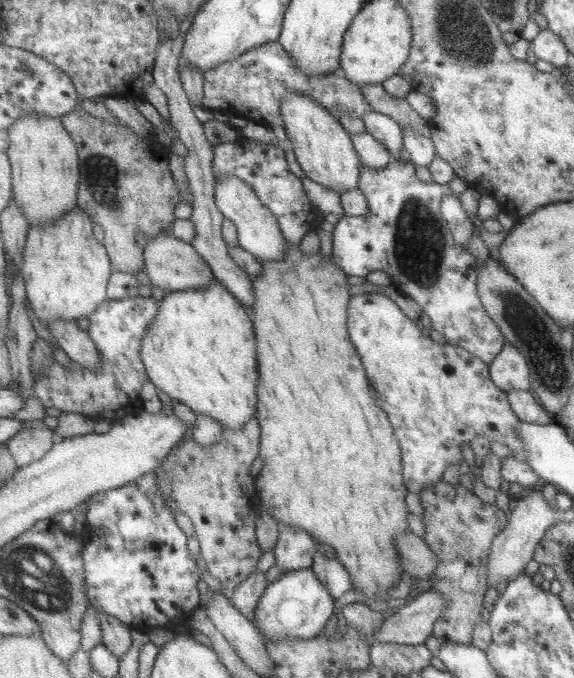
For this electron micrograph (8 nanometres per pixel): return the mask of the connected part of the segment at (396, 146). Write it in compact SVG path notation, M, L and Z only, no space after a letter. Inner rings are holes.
M380 110L370 112L364 120L367 123L368 133L378 138L378 141L388 148L392 160L402 160L401 150L405 147L405 144L401 126Z

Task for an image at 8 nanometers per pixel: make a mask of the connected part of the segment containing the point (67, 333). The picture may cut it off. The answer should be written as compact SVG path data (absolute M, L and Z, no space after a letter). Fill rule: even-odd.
M54 319L49 327L58 345L70 356L71 360L92 369L102 367L102 350L93 340L91 332L84 330L78 321Z

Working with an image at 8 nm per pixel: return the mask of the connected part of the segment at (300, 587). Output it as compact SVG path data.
M313 567L286 573L280 580L274 581L264 594L254 622L267 639L274 641L280 641L284 637L314 639L322 635L334 618L336 601L333 592Z

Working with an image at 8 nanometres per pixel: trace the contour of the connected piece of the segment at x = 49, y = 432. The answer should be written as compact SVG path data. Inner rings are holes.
M45 419L28 421L22 431L7 442L20 468L42 460L56 443L55 429Z

